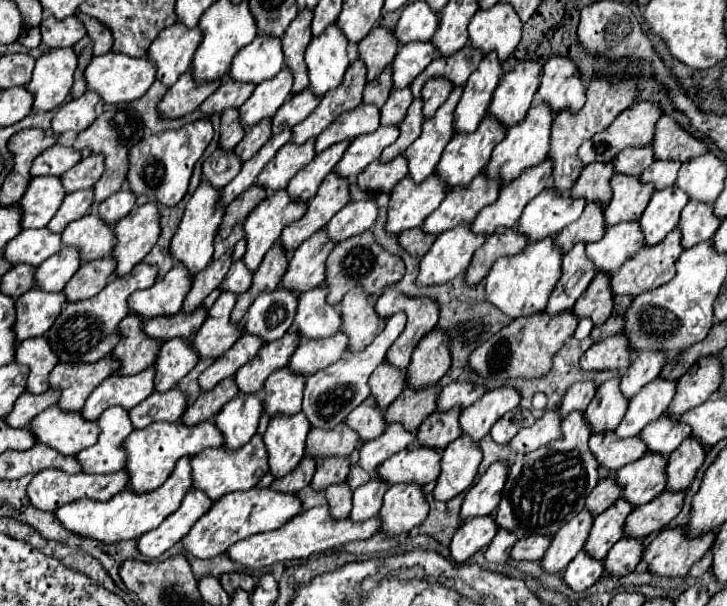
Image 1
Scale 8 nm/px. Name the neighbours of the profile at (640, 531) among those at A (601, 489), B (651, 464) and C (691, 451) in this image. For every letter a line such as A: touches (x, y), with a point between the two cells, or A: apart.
A: apart
B: touches (651, 499)
C: touches (676, 490)

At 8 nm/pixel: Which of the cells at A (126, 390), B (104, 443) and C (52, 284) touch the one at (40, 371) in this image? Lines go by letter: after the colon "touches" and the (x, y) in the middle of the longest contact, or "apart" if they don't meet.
A: apart
B: apart
C: apart

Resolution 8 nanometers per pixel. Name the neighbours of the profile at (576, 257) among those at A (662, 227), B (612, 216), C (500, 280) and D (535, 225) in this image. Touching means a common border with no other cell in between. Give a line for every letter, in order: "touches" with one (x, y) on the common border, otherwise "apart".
A: apart
B: apart
C: touches (556, 283)
D: apart

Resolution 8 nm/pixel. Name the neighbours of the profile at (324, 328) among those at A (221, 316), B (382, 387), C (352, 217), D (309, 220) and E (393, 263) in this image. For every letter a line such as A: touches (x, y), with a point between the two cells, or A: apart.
A: apart
B: apart
C: apart
D: apart
E: touches (327, 294)

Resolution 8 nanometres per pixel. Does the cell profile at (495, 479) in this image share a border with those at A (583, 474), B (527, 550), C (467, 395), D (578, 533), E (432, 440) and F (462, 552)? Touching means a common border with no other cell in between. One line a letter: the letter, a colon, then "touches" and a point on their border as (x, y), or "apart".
A: touches (503, 486)
B: apart
C: apart
D: apart
E: apart
F: touches (477, 516)

